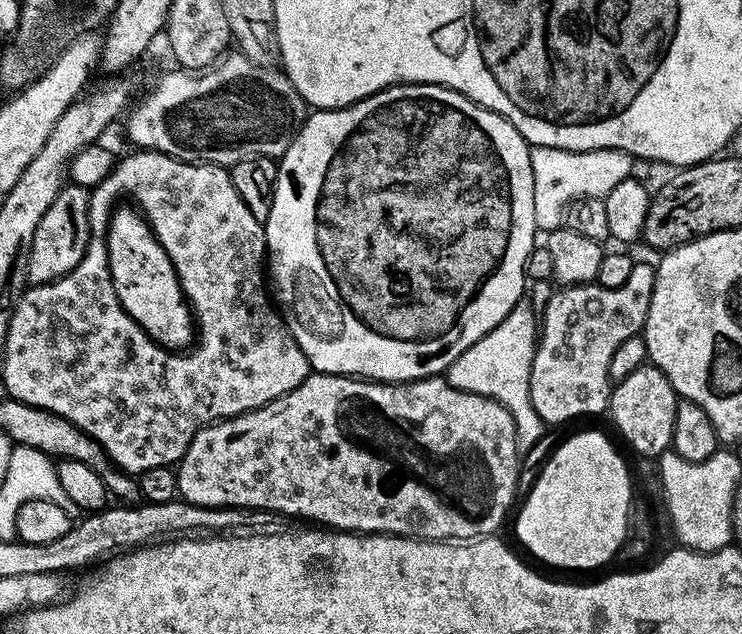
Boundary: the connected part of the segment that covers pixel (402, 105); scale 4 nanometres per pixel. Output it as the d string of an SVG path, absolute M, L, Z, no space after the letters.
M394 84L394 85L392 85L392 87L391 87L391 88L384 88L384 89L383 89L383 90L381 90L381 92L375 92L375 93L374 93L374 95L373 95L373 96L368 96L368 97L367 97L367 98L366 98L366 99L364 99L364 100L360 100L360 101L358 101L358 102L357 102L357 103L356 103L356 104L347 104L347 105L346 105L346 106L345 106L345 108L330 108L330 109L327 109L327 110L316 110L316 111L313 111L313 112L312 112L312 113L311 113L311 115L309 115L309 116L308 116L308 117L307 117L307 119L305 119L305 121L304 121L304 125L302 125L302 126L301 126L301 127L300 127L300 133L298 133L298 135L297 135L297 136L296 136L296 137L295 137L295 138L294 138L294 142L293 142L293 143L292 143L292 145L290 145L290 146L289 146L289 148L287 148L287 150L285 150L285 152L284 152L284 155L283 155L283 156L281 156L281 157L279 157L279 160L278 160L278 163L277 163L277 165L276 165L276 185L275 185L275 186L274 186L274 198L273 198L273 199L272 199L272 205L271 205L271 206L270 206L270 214L269 214L269 215L268 215L268 218L267 218L267 221L266 221L266 223L265 223L265 224L264 224L264 239L265 239L265 241L266 241L266 272L267 272L267 275L268 275L268 276L269 276L269 277L270 277L270 292L271 292L271 295L272 295L272 296L273 296L273 297L274 297L274 303L275 303L275 305L276 305L276 307L277 307L277 309L278 309L278 311L279 311L279 313L280 313L280 315L281 315L281 316L283 316L283 317L284 317L284 324L285 324L285 326L286 326L286 327L288 327L288 329L289 329L289 330L290 330L290 334L291 334L291 335L292 335L292 337L293 337L293 338L294 338L294 342L298 342L298 346L299 346L299 347L300 347L300 349L301 349L301 350L302 350L302 354L306 354L306 358L307 358L307 359L308 359L308 366L309 366L309 369L312 369L312 370L315 370L315 371L317 371L317 372L325 372L325 373L326 373L326 374L330 374L330 375L331 375L331 376L354 376L354 377L357 377L357 378L363 378L363 379L366 379L366 380L379 380L379 381L380 381L380 383L382 383L382 384L404 384L404 383L406 383L406 382L407 382L407 381L408 381L408 380L421 380L421 379L422 379L422 378L426 378L426 377L427 377L427 376L438 376L438 375L441 375L441 374L444 374L444 373L447 373L447 371L448 371L448 367L450 367L450 365L451 365L451 364L453 364L453 362L454 362L454 361L456 361L456 360L457 360L457 359L458 359L458 358L459 358L459 356L461 356L461 355L462 355L462 354L463 354L463 352L465 352L465 351L466 351L466 350L470 350L470 346L474 346L474 342L478 342L478 338L482 338L482 337L483 337L483 336L485 336L485 335L486 335L486 334L490 334L490 330L494 330L494 326L498 326L498 325L499 325L499 324L500 324L500 323L501 323L501 322L503 322L503 320L505 320L505 318L506 318L506 317L508 317L508 315L509 315L509 314L510 314L510 310L514 310L514 306L515 306L515 305L516 305L516 304L519 304L519 303L521 303L521 300L522 300L522 297L523 297L523 296L520 296L520 295L522 295L522 294L523 294L523 292L524 292L524 284L525 284L525 285L526 285L526 277L525 277L525 274L524 274L524 271L525 271L525 270L526 270L526 262L527 262L527 261L528 261L528 259L529 259L529 258L530 258L530 254L531 254L531 253L532 253L532 250L533 250L533 247L534 247L534 245L535 245L535 244L536 244L536 243L537 243L537 240L536 240L536 236L537 236L537 237L538 237L538 229L537 229L537 226L536 226L536 223L535 223L535 222L534 222L534 174L533 174L533 173L532 173L532 154L531 154L531 151L530 151L530 145L529 145L529 143L528 143L528 141L527 141L527 140L525 140L525 139L524 139L524 135L522 135L522 133L521 133L521 132L520 132L520 131L518 131L518 129L516 129L516 128L515 128L515 126L514 126L514 125L513 125L513 124L512 124L512 123L510 123L510 121L508 121L508 119L507 119L507 118L506 118L506 117L504 117L504 116L500 116L500 115L498 115L498 113L497 113L497 112L491 112L491 110L490 110L490 109L489 109L489 108L484 108L484 107L482 107L482 106L481 106L481 105L480 105L480 104L475 104L475 103L474 103L474 101L472 101L472 100L471 100L471 99L470 99L470 98L466 98L466 97L465 97L465 96L463 96L463 95L462 95L462 94L458 94L458 93L457 93L457 92L456 92L456 91L454 91L454 89L453 89L453 88L444 88L444 87L443 87L443 86L441 86L441 84Z

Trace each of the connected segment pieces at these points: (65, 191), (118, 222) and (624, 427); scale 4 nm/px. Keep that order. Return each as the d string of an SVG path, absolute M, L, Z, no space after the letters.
M68 182L61 188L60 193L50 202L46 214L42 214L42 220L38 222L38 228L34 230L34 240L30 242L30 254L28 255L28 275L26 277L29 285L48 284L51 280L62 278L66 273L72 272L78 262L82 262L85 250L88 249L88 197L89 189Z
M117 207L108 220L107 241L114 294L118 294L118 302L126 314L130 314L140 329L161 348L187 349L198 332L194 313L184 297L176 267L166 250L157 242L151 223L147 219L144 221L132 208Z
M648 362L644 367L634 370L634 374L622 378L615 385L610 395L610 417L616 423L624 440L636 452L644 456L659 458L670 448L674 430L677 394L672 383L658 370L656 365Z

